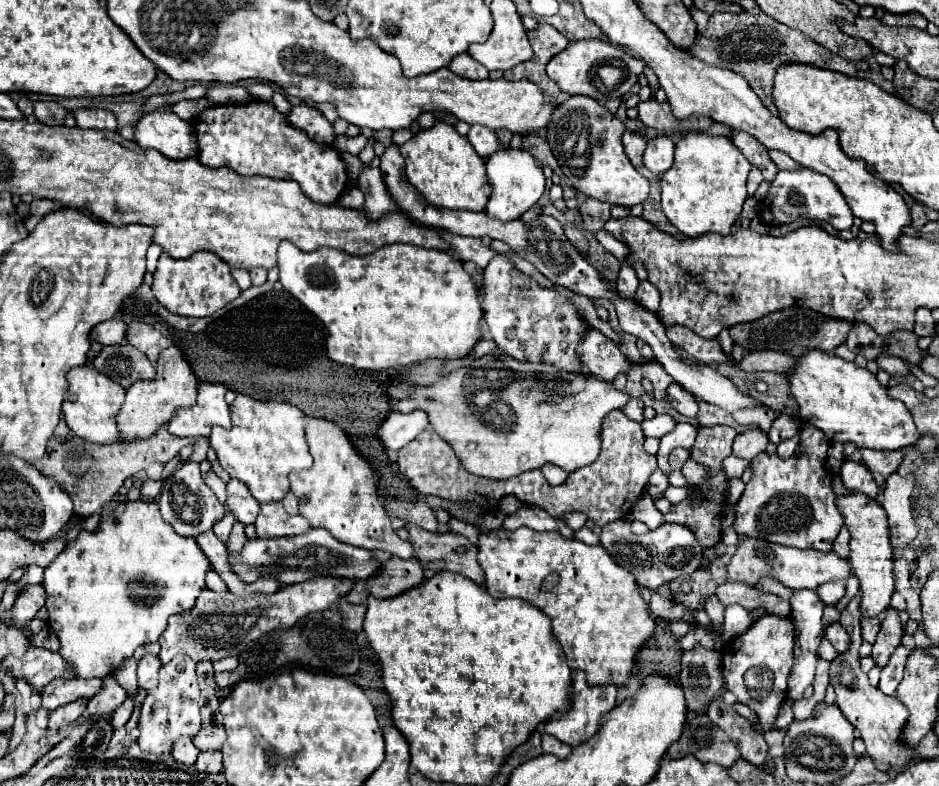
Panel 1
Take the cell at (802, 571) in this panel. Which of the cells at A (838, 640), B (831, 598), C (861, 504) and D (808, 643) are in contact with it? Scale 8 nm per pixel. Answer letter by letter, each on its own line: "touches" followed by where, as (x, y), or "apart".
A: apart
B: touches (828, 581)
C: touches (849, 566)
D: touches (805, 589)

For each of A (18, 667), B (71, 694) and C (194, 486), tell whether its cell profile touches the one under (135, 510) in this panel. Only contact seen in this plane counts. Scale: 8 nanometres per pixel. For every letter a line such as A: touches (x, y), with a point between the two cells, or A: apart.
A: touches (66, 662)
B: touches (87, 678)
C: touches (170, 524)

